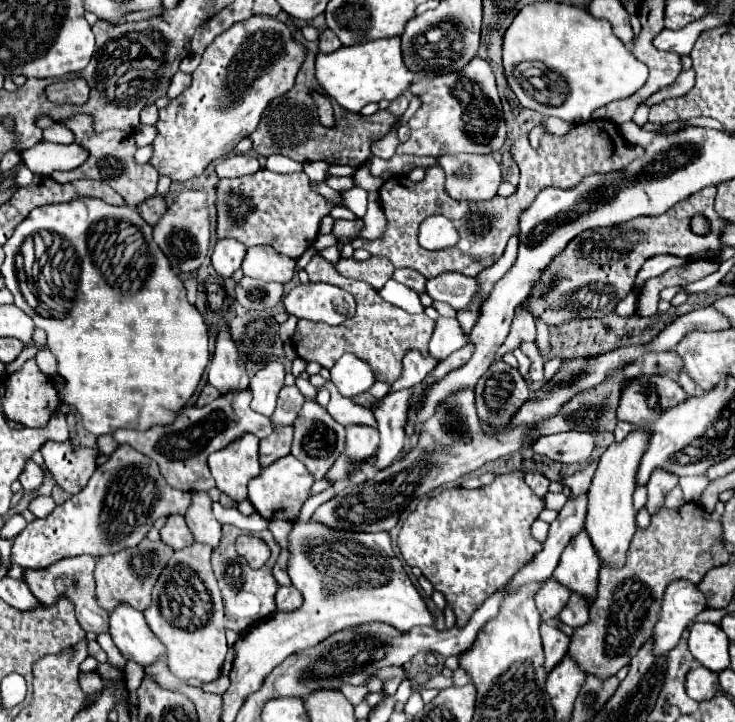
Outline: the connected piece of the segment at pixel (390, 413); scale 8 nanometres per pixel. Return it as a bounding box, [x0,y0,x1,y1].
[370,389,414,469]

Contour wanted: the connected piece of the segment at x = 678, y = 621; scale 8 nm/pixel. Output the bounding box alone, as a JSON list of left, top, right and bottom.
[652,579,708,653]

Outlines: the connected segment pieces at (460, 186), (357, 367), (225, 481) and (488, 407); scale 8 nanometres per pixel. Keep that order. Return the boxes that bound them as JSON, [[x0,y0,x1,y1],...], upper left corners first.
[[438,155,502,201],[330,353,376,397],[208,433,260,501],[474,361,528,425]]

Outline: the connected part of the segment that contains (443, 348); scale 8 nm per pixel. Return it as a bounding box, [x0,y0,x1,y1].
[430,317,466,361]

